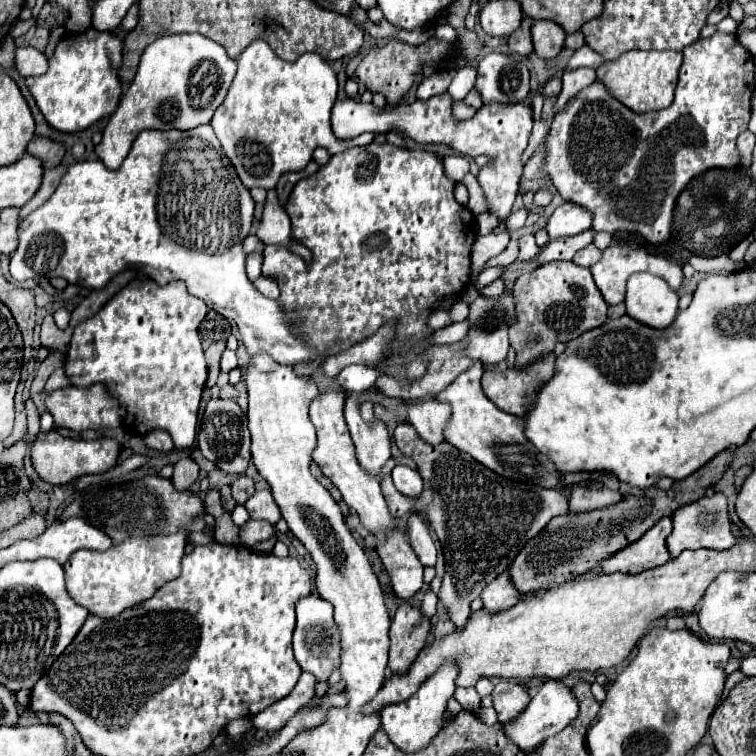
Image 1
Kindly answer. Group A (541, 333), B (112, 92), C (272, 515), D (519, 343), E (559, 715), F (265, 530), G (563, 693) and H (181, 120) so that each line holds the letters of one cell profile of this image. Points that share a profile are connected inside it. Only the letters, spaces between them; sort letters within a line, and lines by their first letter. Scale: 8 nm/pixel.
A D
B
C
E G
F
H

